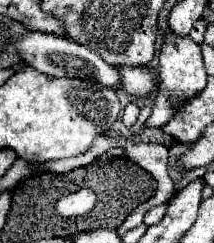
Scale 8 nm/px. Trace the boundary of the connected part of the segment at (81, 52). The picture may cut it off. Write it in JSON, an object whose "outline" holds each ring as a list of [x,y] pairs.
{"outline":[[[28,32],[22,38],[22,42],[18,42],[18,52],[28,66],[34,66],[42,74],[56,76],[56,78],[68,76],[68,78],[92,80],[92,82],[102,84],[104,88],[118,88],[120,86],[120,74],[114,66],[106,64],[92,50],[88,50],[86,46],[82,46],[70,38],[56,36],[56,34],[44,34],[44,32]]]}

